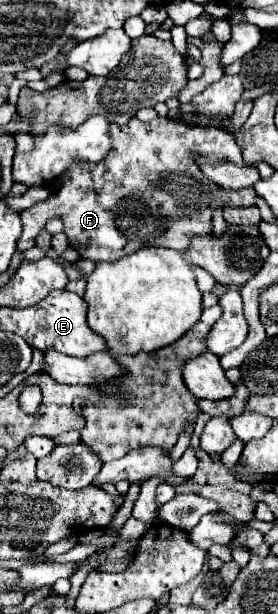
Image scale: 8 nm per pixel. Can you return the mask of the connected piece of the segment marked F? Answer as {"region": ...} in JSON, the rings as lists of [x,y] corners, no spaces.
{"region":[[[132,117],[126,125],[110,125],[110,137],[114,141],[114,151],[110,151],[110,157],[106,161],[100,161],[98,165],[74,165],[74,169],[66,171],[68,179],[62,183],[62,187],[51,193],[42,205],[32,205],[30,209],[20,211],[20,219],[24,225],[24,231],[18,239],[18,249],[26,251],[34,247],[36,233],[44,229],[46,221],[52,217],[60,217],[64,221],[64,233],[72,245],[80,253],[80,257],[90,261],[116,261],[124,257],[126,253],[132,253],[134,249],[140,249],[142,245],[154,245],[154,247],[170,247],[176,251],[184,251],[190,243],[190,237],[198,233],[212,231],[212,211],[216,207],[226,205],[252,205],[256,203],[254,189],[244,191],[226,191],[214,185],[210,179],[202,175],[198,165],[190,159],[190,153],[198,151],[204,153],[210,161],[234,161],[242,163],[240,149],[234,141],[234,137],[228,131],[214,129],[214,127],[190,127],[182,121],[170,121],[168,117],[156,117],[148,123]]]}

